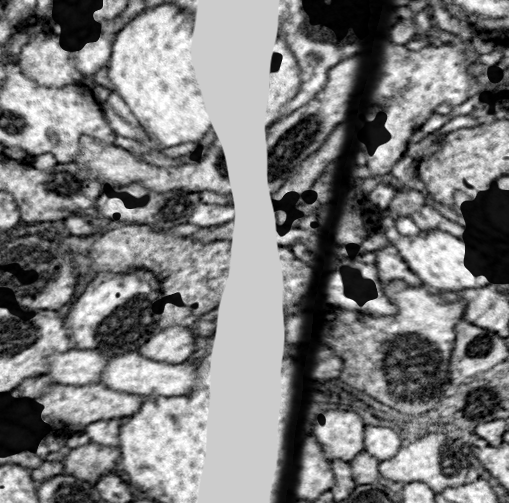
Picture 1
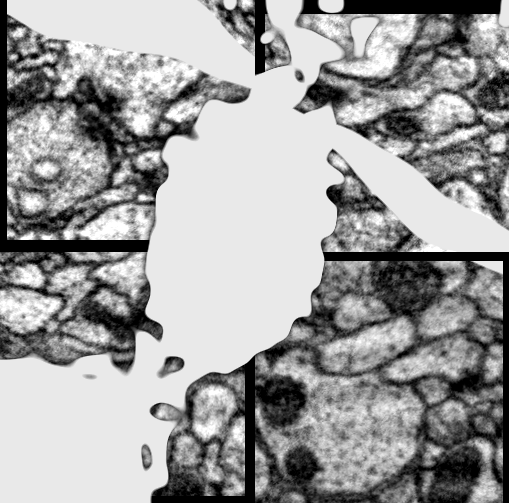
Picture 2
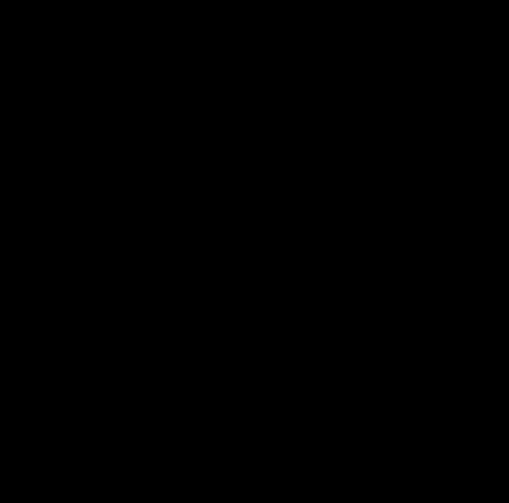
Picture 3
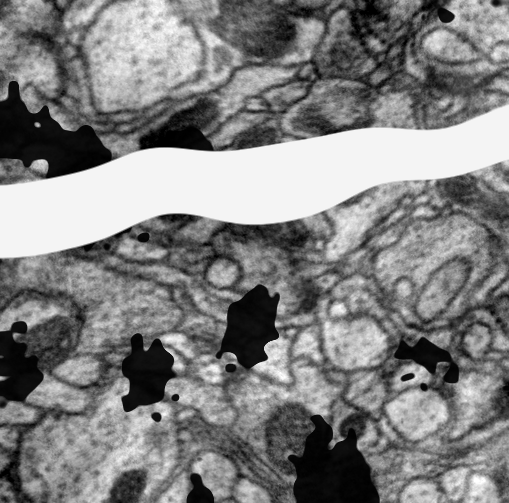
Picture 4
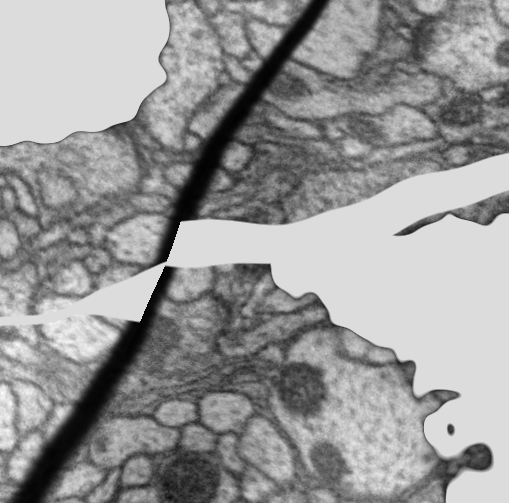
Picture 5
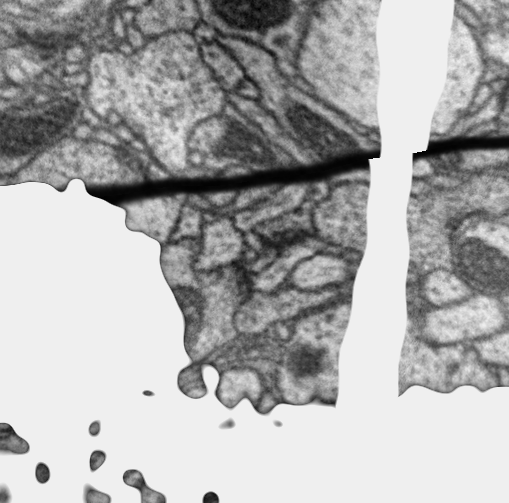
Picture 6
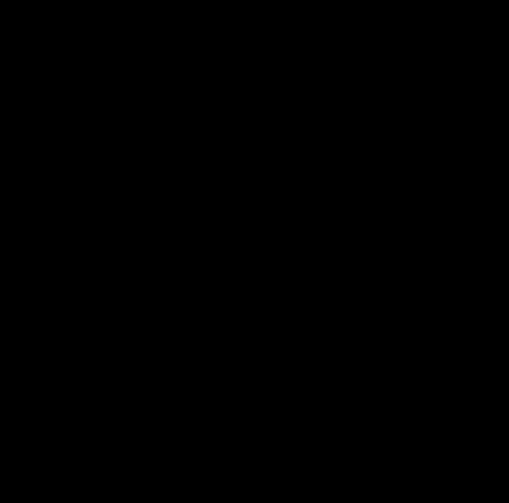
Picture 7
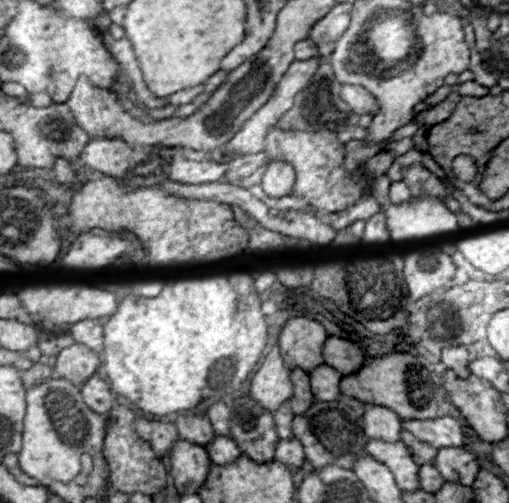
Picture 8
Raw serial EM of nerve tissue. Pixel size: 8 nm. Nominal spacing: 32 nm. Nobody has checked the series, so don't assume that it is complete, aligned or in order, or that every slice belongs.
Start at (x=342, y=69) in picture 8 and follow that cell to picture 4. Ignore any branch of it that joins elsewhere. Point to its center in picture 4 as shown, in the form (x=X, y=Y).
(x=347, y=124)

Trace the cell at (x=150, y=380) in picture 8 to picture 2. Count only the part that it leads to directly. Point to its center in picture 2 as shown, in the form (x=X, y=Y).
(x=344, y=434)

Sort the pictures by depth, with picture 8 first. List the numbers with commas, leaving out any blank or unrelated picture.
8, 4, 1, 6, 5, 2

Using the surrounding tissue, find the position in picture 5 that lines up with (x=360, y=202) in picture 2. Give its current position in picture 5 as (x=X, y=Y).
(x=338, y=163)

